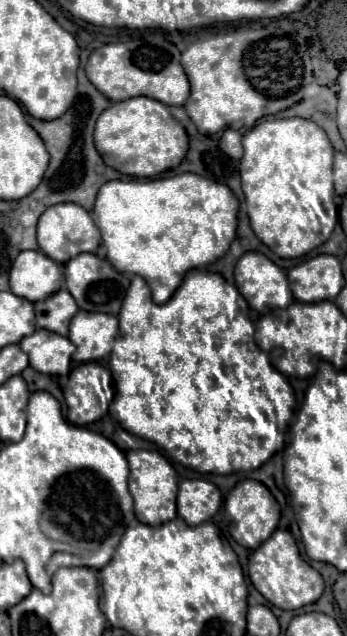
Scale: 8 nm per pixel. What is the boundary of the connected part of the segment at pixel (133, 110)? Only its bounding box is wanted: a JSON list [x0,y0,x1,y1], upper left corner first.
[94,96,188,178]

